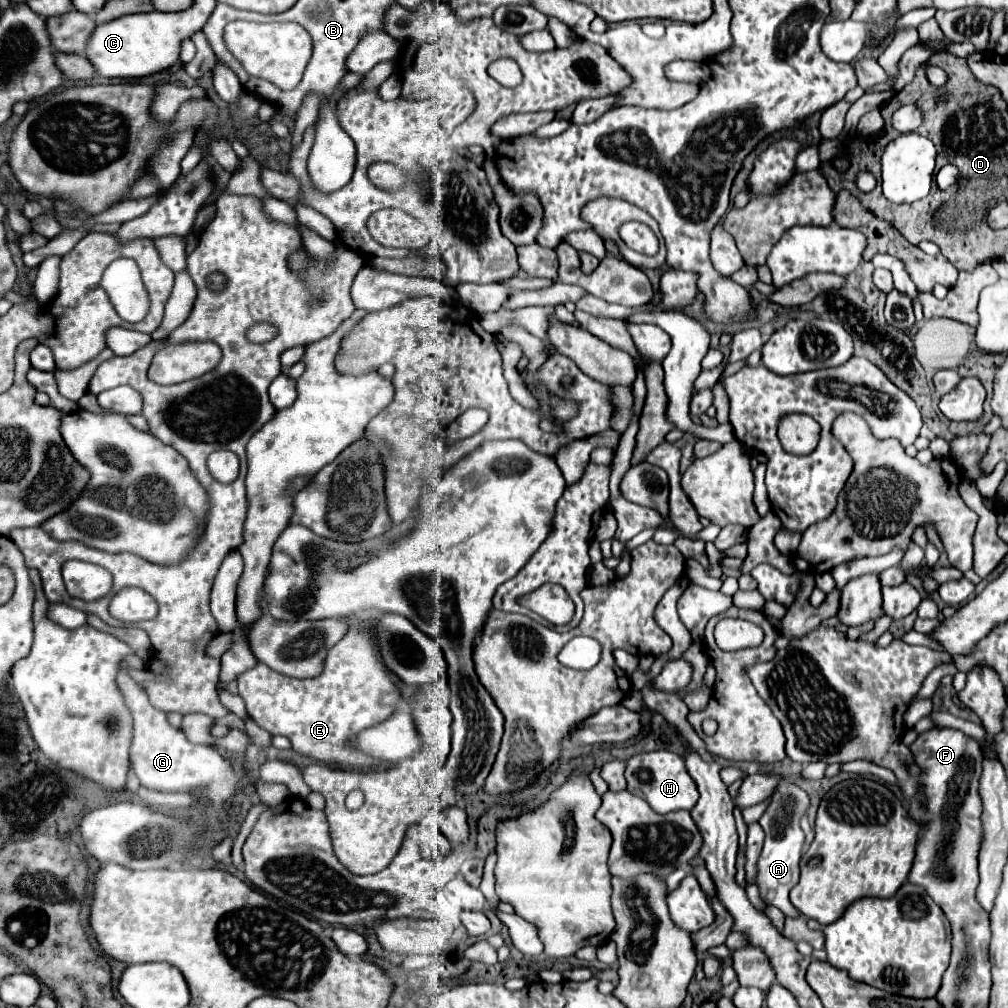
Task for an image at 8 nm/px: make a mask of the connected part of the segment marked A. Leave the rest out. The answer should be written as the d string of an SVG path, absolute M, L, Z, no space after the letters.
M783 781L777 787L777 791L773 793L773 799L771 799L767 811L759 819L759 823L765 831L765 845L763 845L763 851L757 859L757 877L755 877L757 887L761 891L761 899L767 905L781 909L787 917L799 917L801 915L795 909L795 905L791 903L789 891L799 881L799 859L801 859L803 845L805 845L805 833L799 827L799 817L807 811L807 807L809 807L807 793L799 785Z

